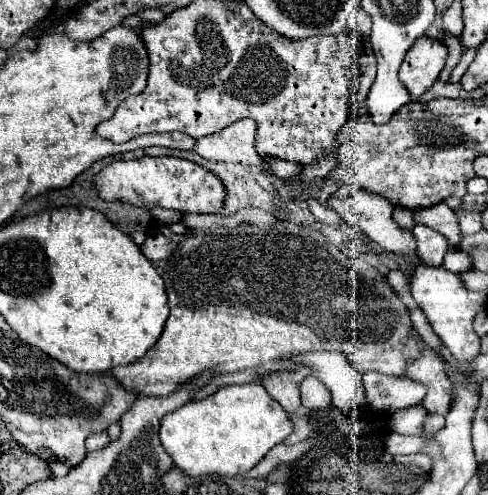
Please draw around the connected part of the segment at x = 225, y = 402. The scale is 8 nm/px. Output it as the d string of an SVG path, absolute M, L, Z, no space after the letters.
M260 382L222 386L214 394L166 414L160 422L160 442L166 454L178 470L190 476L244 476L290 432L288 414Z

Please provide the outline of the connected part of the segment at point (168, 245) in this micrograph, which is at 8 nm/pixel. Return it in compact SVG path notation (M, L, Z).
M154 234L154 236L148 236L142 252L148 260L152 262L158 262L158 260L168 260L170 254L174 254L174 250L178 250L176 242L168 240L164 234Z

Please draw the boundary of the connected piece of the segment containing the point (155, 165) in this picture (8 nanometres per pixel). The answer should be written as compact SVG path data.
M144 156L140 160L118 160L114 164L108 164L96 176L96 188L100 198L108 202L122 200L134 206L162 206L190 214L220 214L222 202L226 200L226 188L222 186L222 180L218 176L210 174L210 170L196 166L190 160L168 156Z

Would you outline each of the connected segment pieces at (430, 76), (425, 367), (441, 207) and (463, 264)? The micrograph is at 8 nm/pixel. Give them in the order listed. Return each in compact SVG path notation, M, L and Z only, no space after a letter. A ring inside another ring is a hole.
M418 38L400 66L398 78L414 102L436 82L440 70L444 68L448 54L442 42L436 40L436 44L438 46L432 46L432 38Z
M422 342L422 352L414 362L408 362L406 376L422 382L428 388L424 398L424 408L430 412L446 414L450 408L450 390L452 384L446 376L446 360L436 354L426 342Z
M440 202L440 204L430 206L430 208L416 210L412 214L414 214L414 222L416 224L430 226L436 232L440 232L442 236L446 236L452 244L460 244L460 230L458 230L456 214L446 202Z
M454 250L448 252L444 256L444 268L448 268L450 272L462 272L462 270L470 270L470 254L462 252L462 250Z

